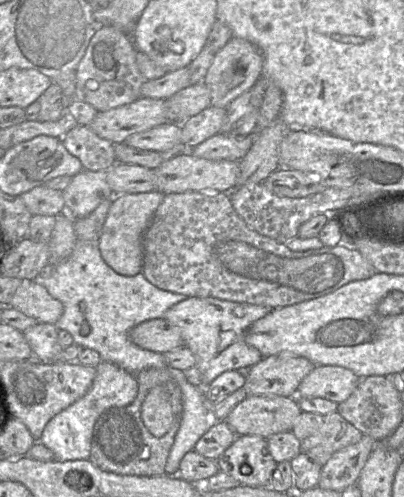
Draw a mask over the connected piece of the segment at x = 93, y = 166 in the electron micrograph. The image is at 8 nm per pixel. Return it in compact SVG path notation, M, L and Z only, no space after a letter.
M76 125L61 140L68 152L81 161L83 170L107 171L117 163L115 144L98 136L89 126Z

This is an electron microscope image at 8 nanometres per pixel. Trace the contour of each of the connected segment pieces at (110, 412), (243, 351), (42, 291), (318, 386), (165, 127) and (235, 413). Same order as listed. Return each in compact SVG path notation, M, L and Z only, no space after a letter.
M149 368L136 374L138 393L132 403L105 410L96 420L91 439L89 461L97 468L119 475L159 476L165 466L180 428L182 416L177 415L170 430L162 437L153 436L141 418L141 407L148 392L171 380L166 368Z
M188 297L171 306L163 318L180 328L184 345L194 354L195 367L202 375L202 382L197 387L205 394L210 383L223 372L251 367L263 358L258 349L246 343L245 336L249 327L272 309L215 297Z
M22 280L22 281L23 281L22 284L16 290L16 292L10 302L10 305L5 305L5 306L11 306L11 307L21 311L25 315L36 319L38 323L51 323L54 325L63 314L63 311L64 311L63 304L59 300L57 300L56 298L52 297L49 294L49 292L44 287L44 285L42 284L41 281L39 281L39 280Z
M316 365L301 381L297 397L325 398L337 404L355 390L360 378L350 369L336 365Z
M166 123L149 130L132 134L124 143L142 150L168 152L181 140L181 126L177 123Z
M247 396L227 416L225 421L238 436L270 436L290 431L302 410L297 397Z

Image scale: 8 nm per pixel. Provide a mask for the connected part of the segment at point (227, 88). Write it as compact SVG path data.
M232 37L215 55L202 81L210 91L212 107L226 108L231 101L250 90L262 75L263 57L251 42Z

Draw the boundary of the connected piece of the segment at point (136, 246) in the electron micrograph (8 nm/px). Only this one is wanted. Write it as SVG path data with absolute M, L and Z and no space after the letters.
M158 190L112 197L106 220L98 239L98 248L105 263L116 273L134 276L143 268L143 234L165 194Z

